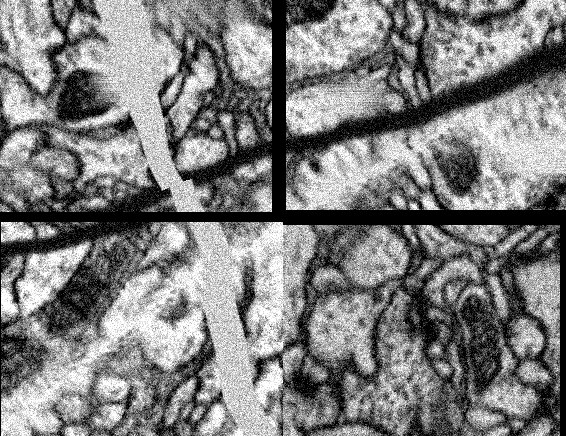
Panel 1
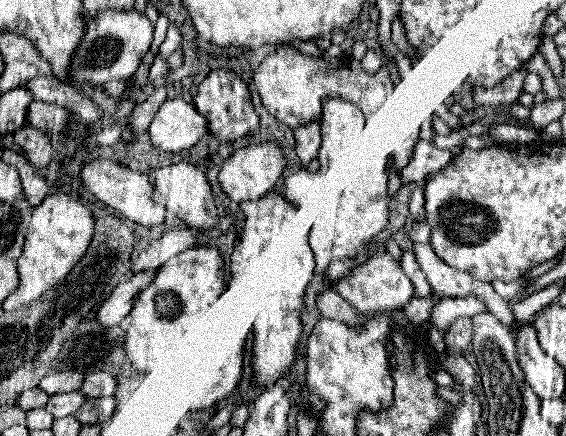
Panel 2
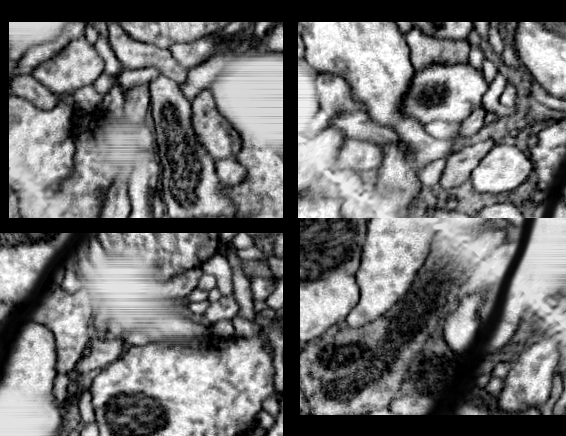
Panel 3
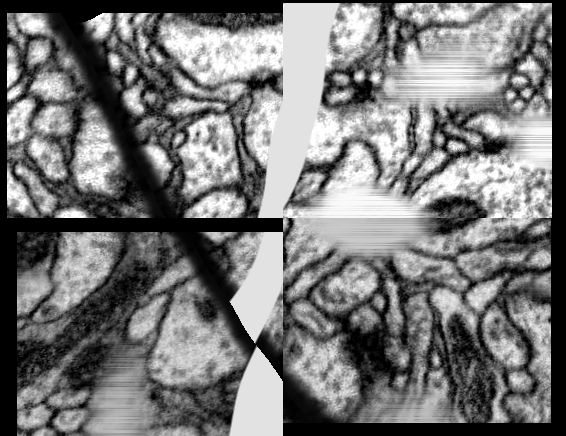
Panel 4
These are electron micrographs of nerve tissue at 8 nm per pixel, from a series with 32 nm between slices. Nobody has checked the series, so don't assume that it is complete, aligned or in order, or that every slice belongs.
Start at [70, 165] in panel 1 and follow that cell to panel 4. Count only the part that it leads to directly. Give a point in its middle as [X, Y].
[52, 120]

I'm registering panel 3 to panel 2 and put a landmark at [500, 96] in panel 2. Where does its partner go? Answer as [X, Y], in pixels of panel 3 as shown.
[174, 293]

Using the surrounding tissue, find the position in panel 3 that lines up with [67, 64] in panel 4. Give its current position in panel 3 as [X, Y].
[358, 102]

